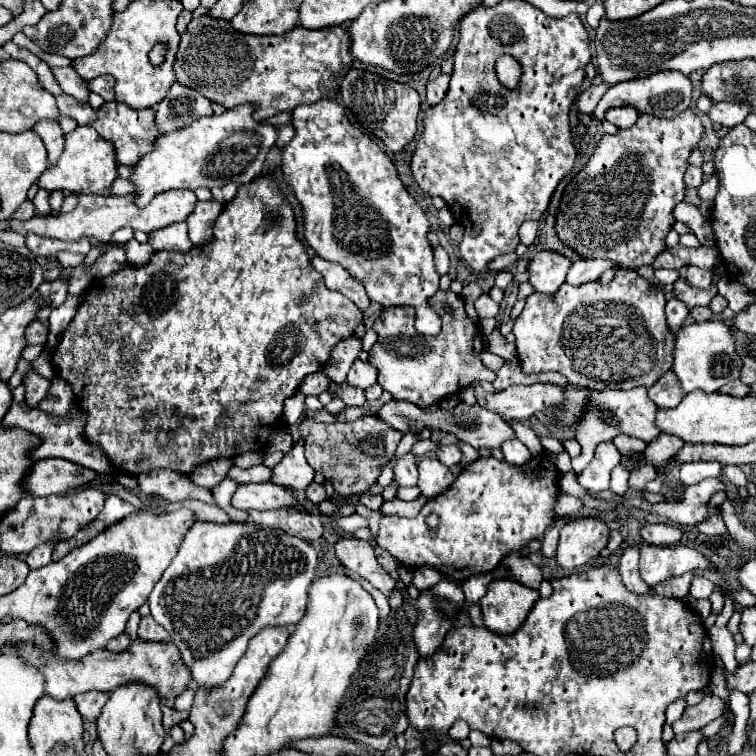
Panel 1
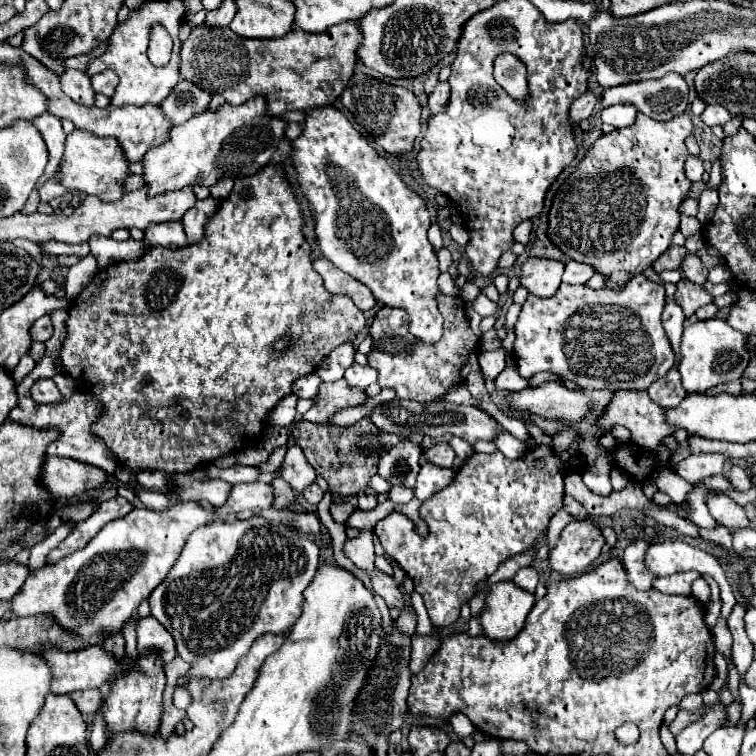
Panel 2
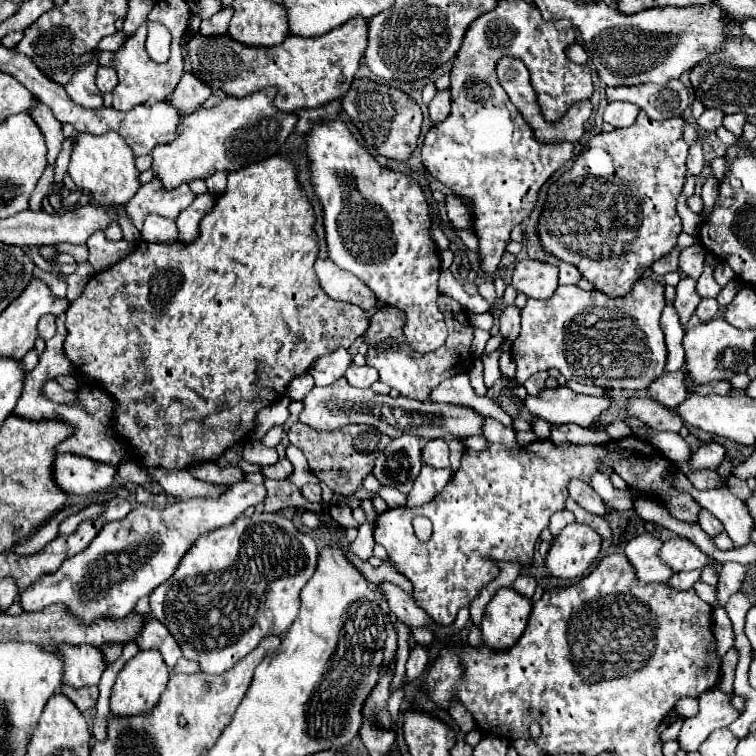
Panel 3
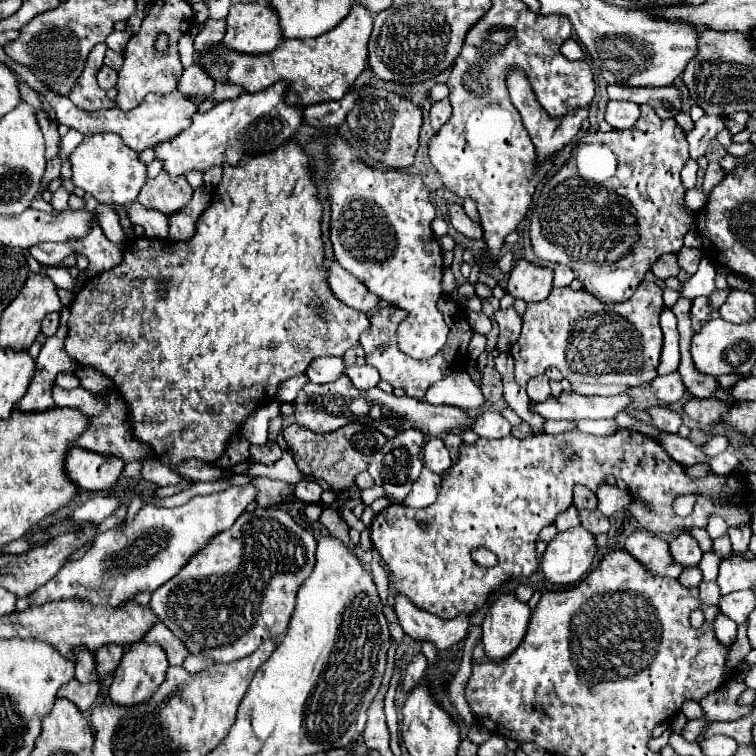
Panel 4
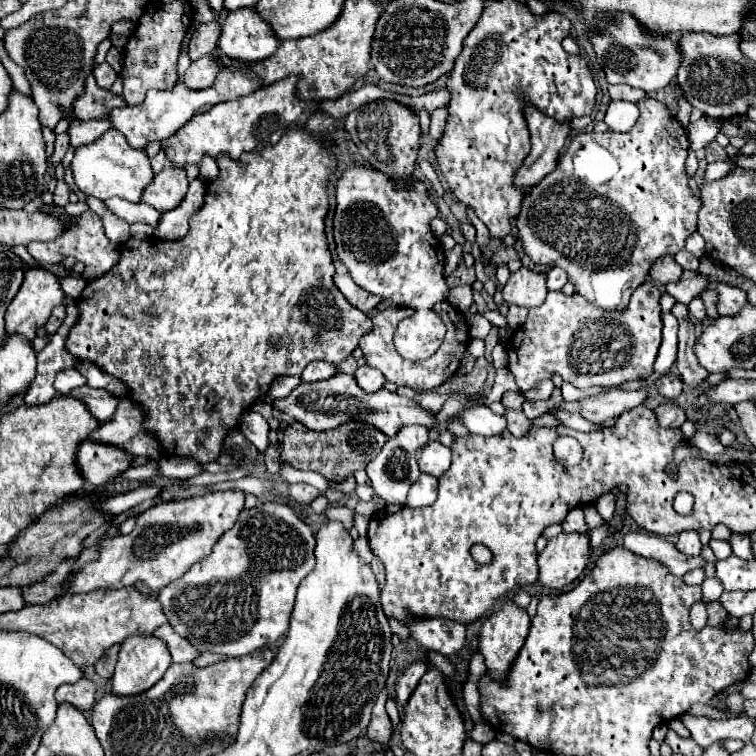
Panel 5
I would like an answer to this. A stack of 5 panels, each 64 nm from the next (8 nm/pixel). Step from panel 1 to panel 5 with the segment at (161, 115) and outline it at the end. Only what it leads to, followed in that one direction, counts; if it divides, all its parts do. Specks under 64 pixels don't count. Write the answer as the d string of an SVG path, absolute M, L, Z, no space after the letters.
M208 54L204 58L198 58L190 64L190 68L182 76L182 84L190 90L204 90L210 88L218 76L218 58L220 54Z

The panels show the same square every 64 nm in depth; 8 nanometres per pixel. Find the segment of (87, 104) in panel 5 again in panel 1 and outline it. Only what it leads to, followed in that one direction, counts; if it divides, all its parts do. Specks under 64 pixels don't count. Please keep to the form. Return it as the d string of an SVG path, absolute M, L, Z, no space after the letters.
M66 66L66 68L52 68L52 74L54 74L54 78L60 84L60 88L66 94L74 96L80 102L88 100L88 84L70 66Z

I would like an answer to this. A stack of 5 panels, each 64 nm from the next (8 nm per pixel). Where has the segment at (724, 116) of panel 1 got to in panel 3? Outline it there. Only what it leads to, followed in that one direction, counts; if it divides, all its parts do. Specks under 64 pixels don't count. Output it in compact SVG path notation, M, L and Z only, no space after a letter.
M706 108L704 114L698 118L698 124L702 130L708 130L708 132L714 132L718 126L722 126L722 120L724 120L724 112L722 110L716 110L716 108Z

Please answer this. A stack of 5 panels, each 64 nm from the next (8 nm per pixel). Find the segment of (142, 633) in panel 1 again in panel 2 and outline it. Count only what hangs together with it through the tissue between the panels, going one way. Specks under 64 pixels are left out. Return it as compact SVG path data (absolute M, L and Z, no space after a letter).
M148 616L148 618L140 618L138 620L138 650L146 652L146 650L160 650L162 652L162 660L170 662L176 656L176 648L174 648L174 640L168 634L168 630L162 628L162 624Z

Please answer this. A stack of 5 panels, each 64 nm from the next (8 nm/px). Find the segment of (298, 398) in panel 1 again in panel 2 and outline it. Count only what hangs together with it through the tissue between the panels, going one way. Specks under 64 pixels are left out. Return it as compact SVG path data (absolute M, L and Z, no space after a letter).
M292 394L292 396L286 396L282 400L282 404L276 406L276 412L270 416L270 424L272 426L286 426L290 428L296 420L296 402L298 402L298 396Z

